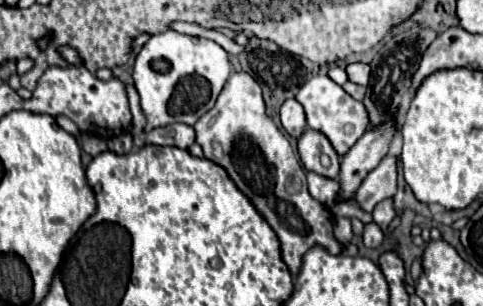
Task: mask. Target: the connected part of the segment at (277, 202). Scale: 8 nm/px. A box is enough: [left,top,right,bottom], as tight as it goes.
[193,71,343,275]

